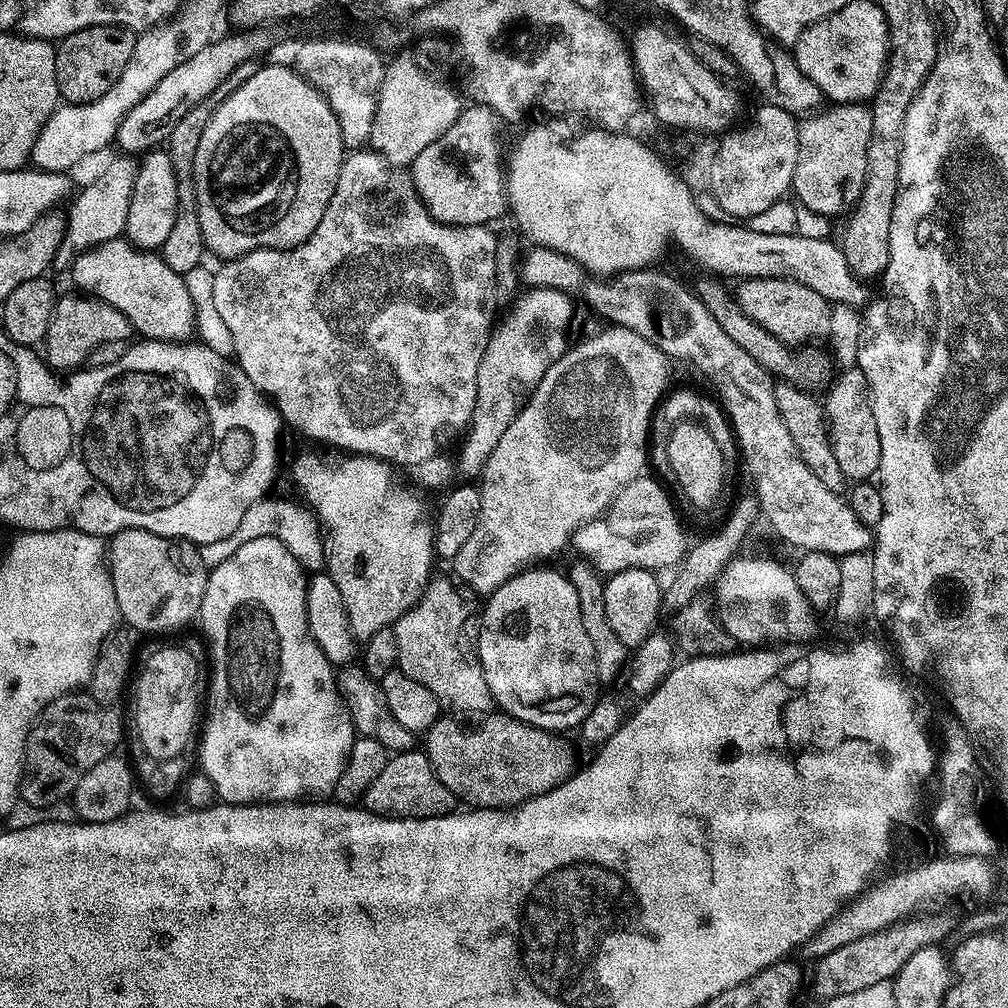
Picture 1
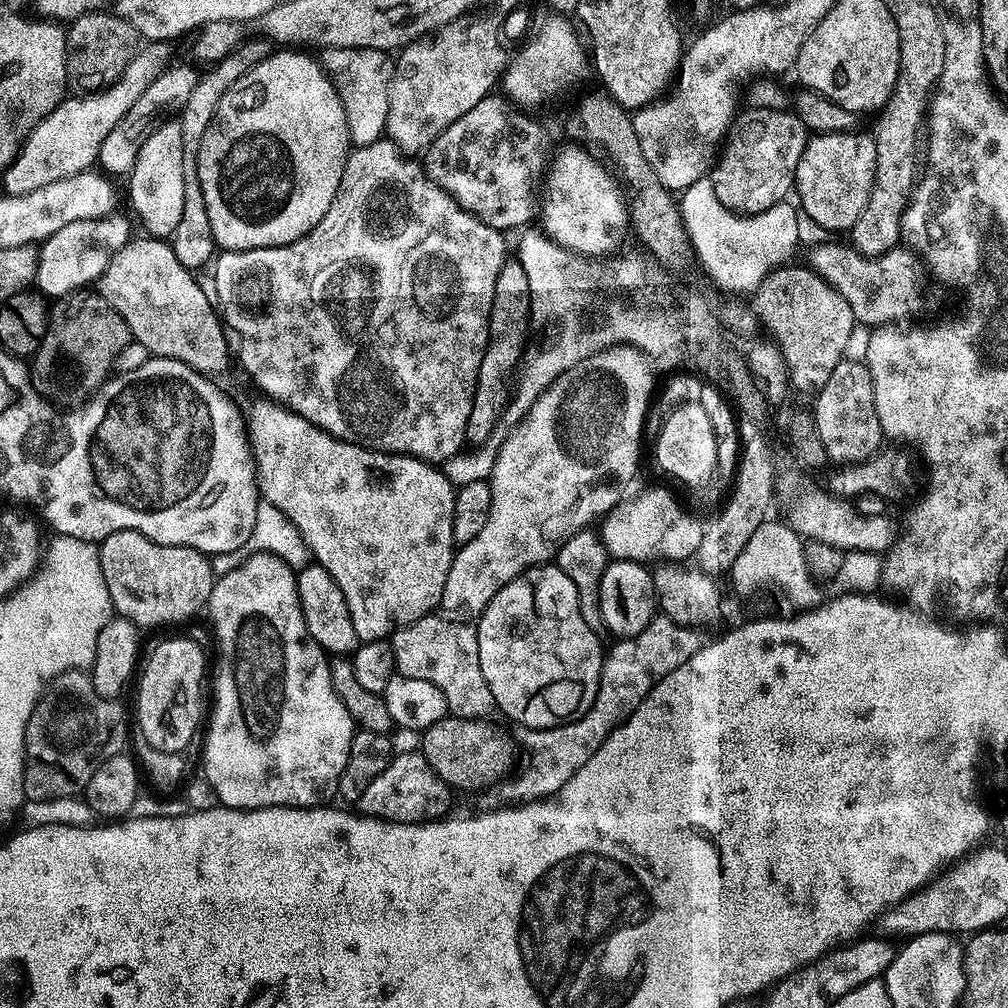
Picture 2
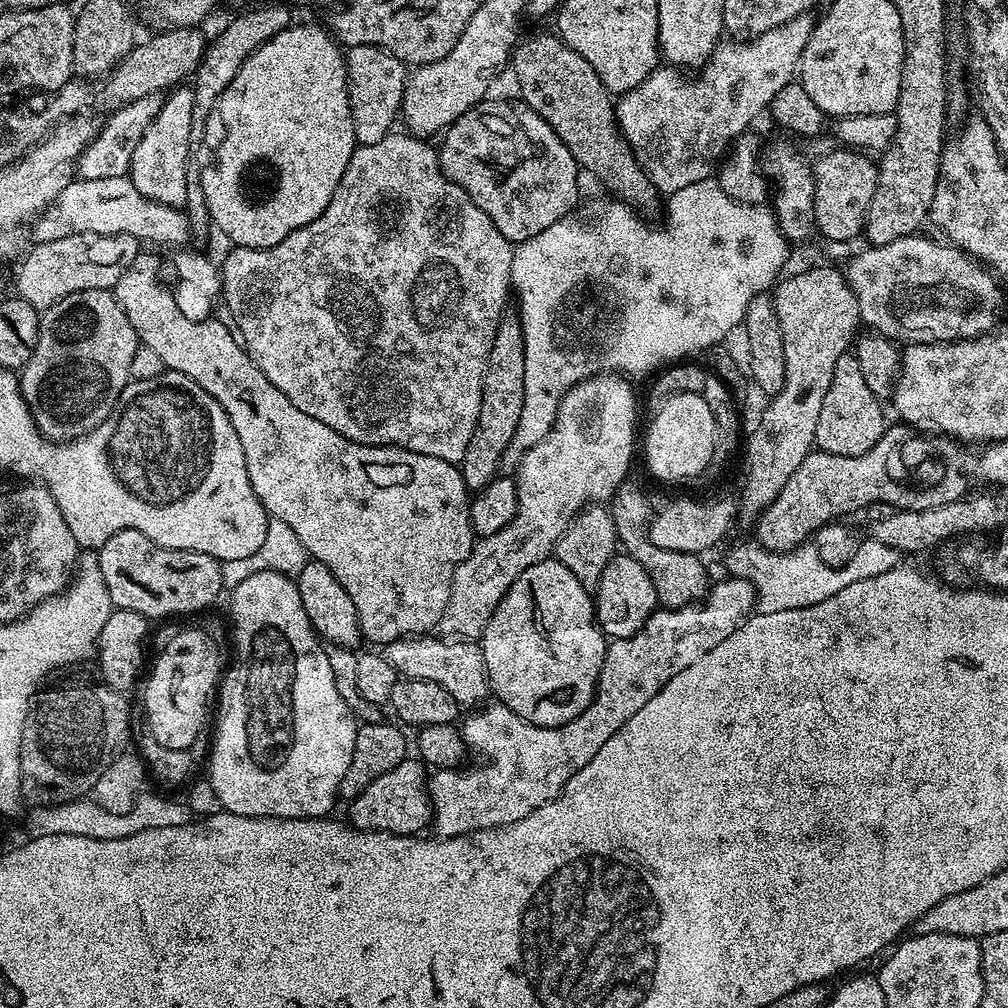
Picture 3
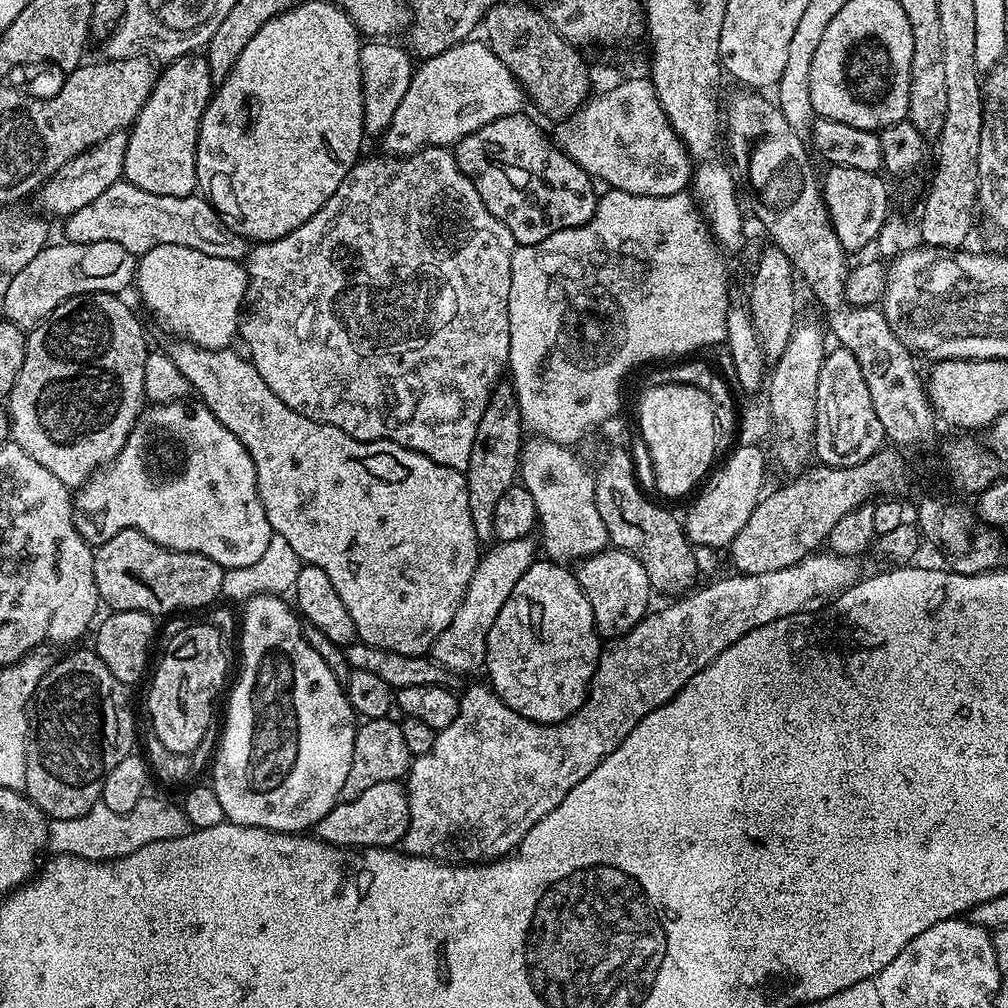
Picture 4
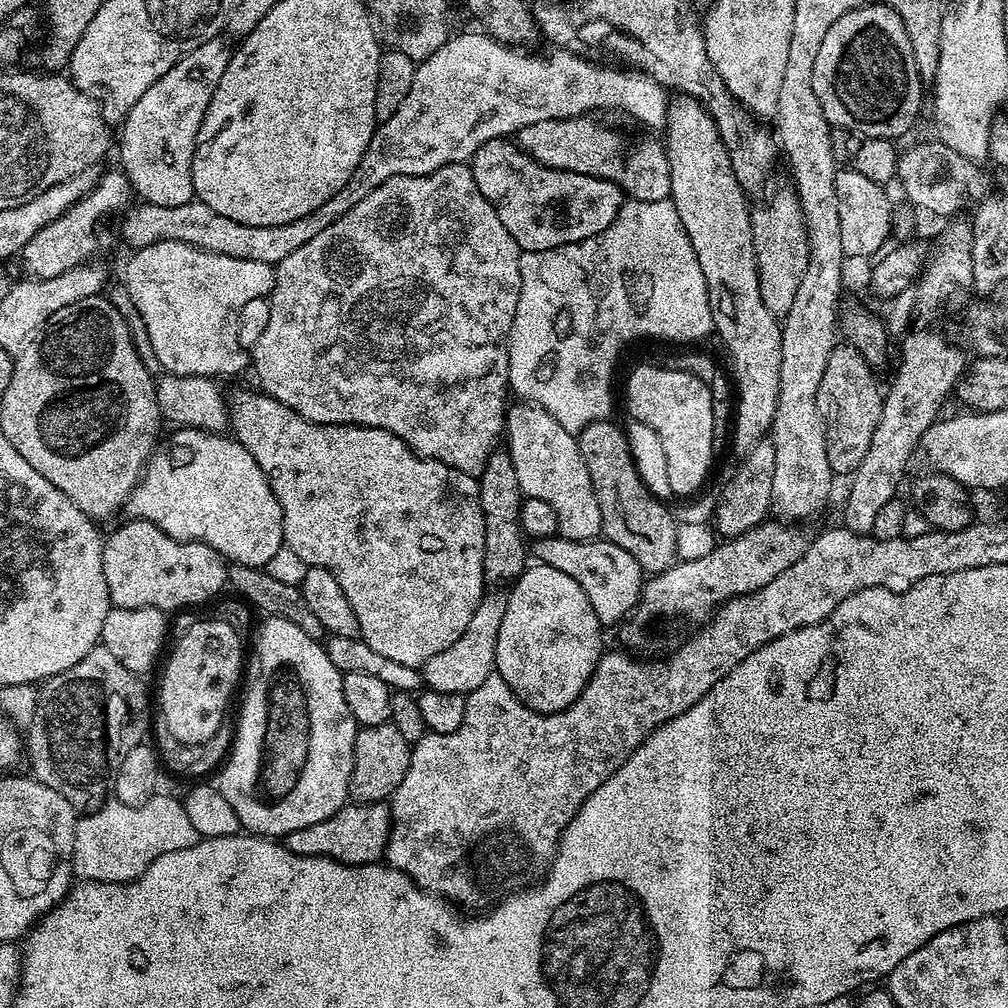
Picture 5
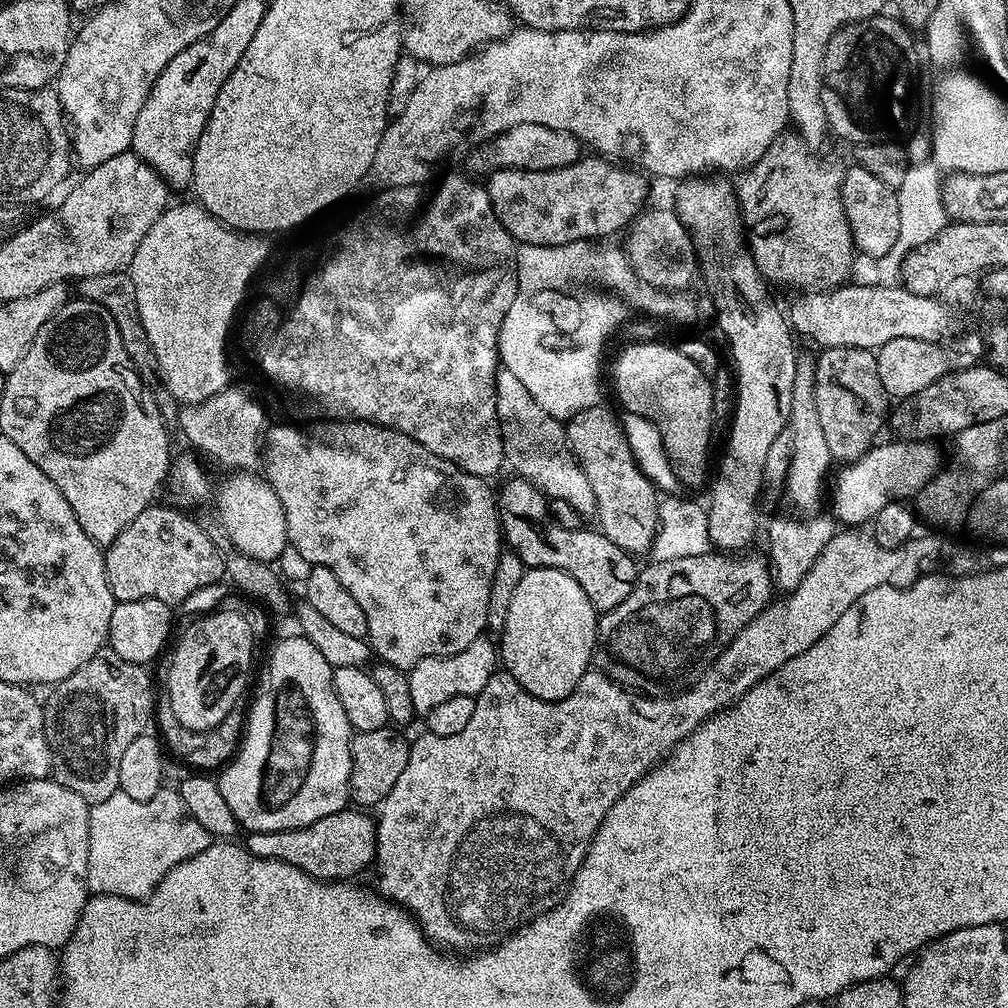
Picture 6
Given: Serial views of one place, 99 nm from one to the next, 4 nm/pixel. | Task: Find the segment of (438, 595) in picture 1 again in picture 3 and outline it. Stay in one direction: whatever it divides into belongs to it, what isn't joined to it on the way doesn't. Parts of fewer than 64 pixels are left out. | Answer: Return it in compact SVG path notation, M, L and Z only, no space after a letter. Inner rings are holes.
M425 634L410 636L406 640L395 640L383 645L382 655L388 659L390 666L394 666L397 677L405 680L438 682L442 690L450 690L450 694L454 694L461 709L472 710L483 705L490 696L483 647L479 643L463 638L452 638L448 641L435 640L434 637L435 635Z

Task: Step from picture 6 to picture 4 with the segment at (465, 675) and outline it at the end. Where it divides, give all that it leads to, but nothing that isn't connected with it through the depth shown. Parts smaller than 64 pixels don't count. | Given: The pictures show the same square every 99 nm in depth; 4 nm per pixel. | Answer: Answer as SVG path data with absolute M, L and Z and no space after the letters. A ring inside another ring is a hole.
M532 538L497 543L495 547L481 555L450 626L446 626L443 634L432 643L431 659L449 673L472 672L484 664L490 626L494 626L498 610L506 606L506 598L510 598L510 590L514 590L518 578L522 578L522 574L526 574L529 566L538 559L538 544Z

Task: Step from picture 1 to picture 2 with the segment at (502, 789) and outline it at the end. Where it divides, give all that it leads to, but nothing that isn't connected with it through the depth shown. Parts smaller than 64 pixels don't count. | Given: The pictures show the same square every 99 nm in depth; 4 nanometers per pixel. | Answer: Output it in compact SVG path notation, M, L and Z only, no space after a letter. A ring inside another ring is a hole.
M449 714L434 722L434 726L425 728L419 737L419 740L421 739L418 744L419 751L423 752L426 762L430 762L434 774L445 780L449 788L453 790L461 788L464 792L480 792L483 788L498 783L511 770L512 763L516 760L516 744L498 725L488 723L492 722L487 719L467 720Z

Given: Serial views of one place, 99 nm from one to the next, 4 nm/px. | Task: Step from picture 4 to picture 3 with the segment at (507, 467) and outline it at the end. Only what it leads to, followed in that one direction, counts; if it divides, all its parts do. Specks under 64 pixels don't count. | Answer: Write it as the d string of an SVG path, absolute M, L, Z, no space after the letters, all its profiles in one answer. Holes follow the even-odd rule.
M505 314L494 336L494 346L490 346L490 358L486 358L486 374L482 378L482 406L478 410L476 429L459 465L464 484L469 490L487 487L501 471L500 459L505 459L510 442L514 438L514 430L518 430L518 418L522 418L525 374L520 317L516 314Z

